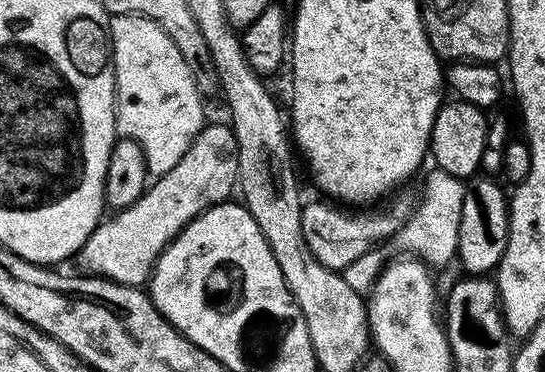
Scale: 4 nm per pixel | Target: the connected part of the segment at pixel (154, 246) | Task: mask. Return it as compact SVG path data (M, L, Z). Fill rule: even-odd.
M209 122L198 133L198 137L186 149L182 161L170 169L170 173L159 176L147 188L140 199L134 201L123 210L117 210L113 219L105 218L92 230L88 240L82 244L74 256L75 270L88 277L109 279L121 283L124 287L143 288L152 278L152 269L156 266L156 259L165 247L176 238L177 233L191 219L197 219L203 211L208 211L218 203L225 202L228 195L238 183L238 145L231 126Z

